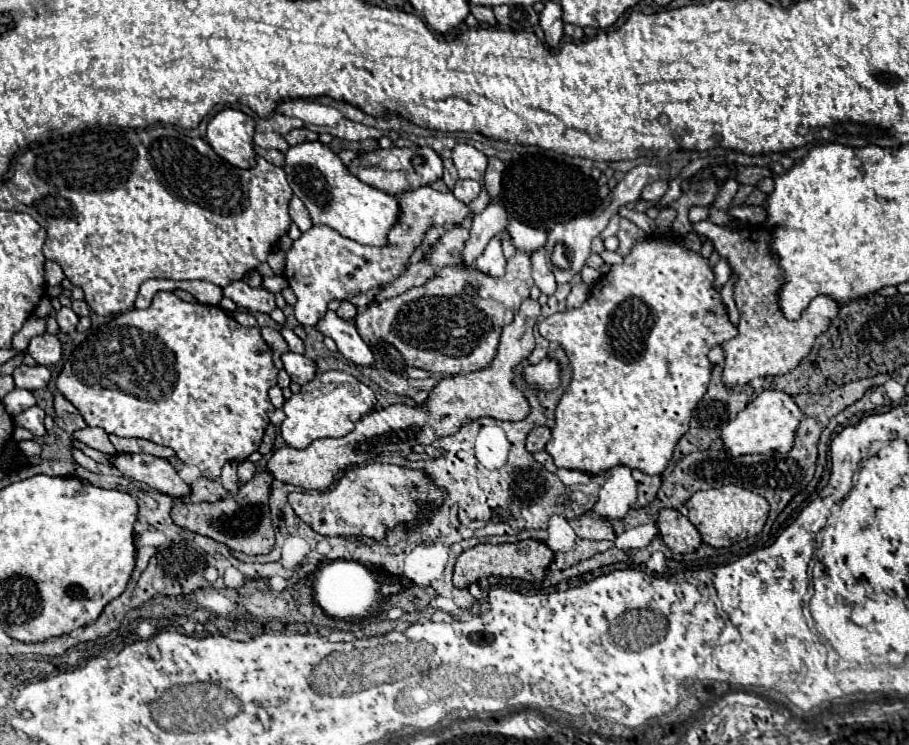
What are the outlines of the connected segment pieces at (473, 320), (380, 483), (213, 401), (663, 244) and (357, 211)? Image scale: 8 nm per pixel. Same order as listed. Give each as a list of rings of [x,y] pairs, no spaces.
[[[517,252],[515,258],[507,262],[507,272],[501,278],[493,278],[487,274],[481,274],[475,268],[463,270],[459,266],[445,266],[437,272],[433,280],[419,288],[411,288],[405,294],[397,298],[389,298],[381,304],[371,304],[367,310],[363,310],[355,318],[355,326],[361,334],[361,338],[371,346],[377,348],[383,342],[393,344],[403,358],[407,360],[409,366],[423,368],[429,372],[447,372],[447,374],[469,374],[487,368],[495,354],[497,354],[497,344],[501,338],[503,326],[507,326],[515,312],[519,310],[521,302],[529,298],[529,290],[533,286],[531,278],[531,260],[527,254]]]
[[[383,462],[361,464],[357,468],[349,466],[337,478],[337,482],[323,492],[289,494],[289,504],[295,510],[295,514],[317,534],[373,540],[383,540],[385,532],[395,526],[419,528],[427,524],[429,516],[423,514],[421,504],[427,502],[433,508],[439,508],[441,500],[445,500],[445,492],[441,492],[441,488],[433,488],[433,484],[425,480],[423,472]]]
[[[157,292],[153,298],[151,308],[147,310],[129,310],[125,314],[115,316],[111,322],[103,324],[97,332],[91,332],[75,350],[73,354],[67,358],[59,378],[57,378],[57,388],[59,392],[81,412],[81,416],[85,418],[87,426],[99,426],[103,428],[107,434],[117,434],[123,438],[143,438],[143,440],[151,440],[155,444],[161,446],[169,446],[175,450],[175,454],[185,462],[185,464],[193,464],[201,470],[201,474],[209,480],[219,478],[221,468],[227,460],[237,460],[243,462],[251,452],[257,452],[263,432],[269,424],[267,412],[273,410],[273,404],[267,398],[267,390],[271,386],[277,384],[277,368],[271,362],[271,352],[269,346],[265,344],[265,340],[261,340],[261,330],[257,326],[249,328],[243,326],[239,322],[235,322],[227,312],[223,312],[217,306],[209,306],[209,304],[189,304],[183,302],[181,298],[177,298],[173,292]]]
[[[647,238],[645,242],[639,242],[633,246],[633,250],[625,256],[623,264],[619,266],[611,266],[611,272],[599,280],[597,286],[591,288],[591,294],[587,298],[587,302],[577,308],[577,310],[569,310],[569,312],[557,312],[545,320],[539,322],[539,332],[543,338],[547,338],[549,342],[557,342],[565,348],[571,366],[573,366],[573,380],[571,386],[567,390],[567,394],[563,394],[557,410],[555,410],[555,428],[553,428],[553,438],[547,442],[545,452],[549,452],[553,456],[553,462],[557,468],[567,468],[567,470],[581,470],[587,474],[599,474],[605,472],[613,466],[627,466],[627,468],[635,468],[641,470],[645,474],[661,474],[671,456],[673,456],[673,448],[679,442],[679,438],[687,432],[689,428],[689,420],[691,420],[691,412],[697,406],[697,402],[703,398],[703,394],[707,392],[709,386],[709,378],[711,378],[711,368],[713,364],[707,360],[707,354],[713,346],[719,346],[725,340],[735,338],[737,328],[729,322],[727,316],[727,308],[721,302],[721,296],[717,290],[711,288],[713,282],[713,270],[709,268],[709,262],[697,254],[697,252],[689,252],[685,250],[677,238]]]
[[[303,142],[285,154],[287,180],[295,196],[299,196],[311,216],[313,226],[329,226],[341,236],[369,246],[389,244],[387,234],[397,224],[399,204],[395,196],[389,196],[377,188],[371,188],[351,176],[345,164],[335,152],[331,152],[321,142]]]

